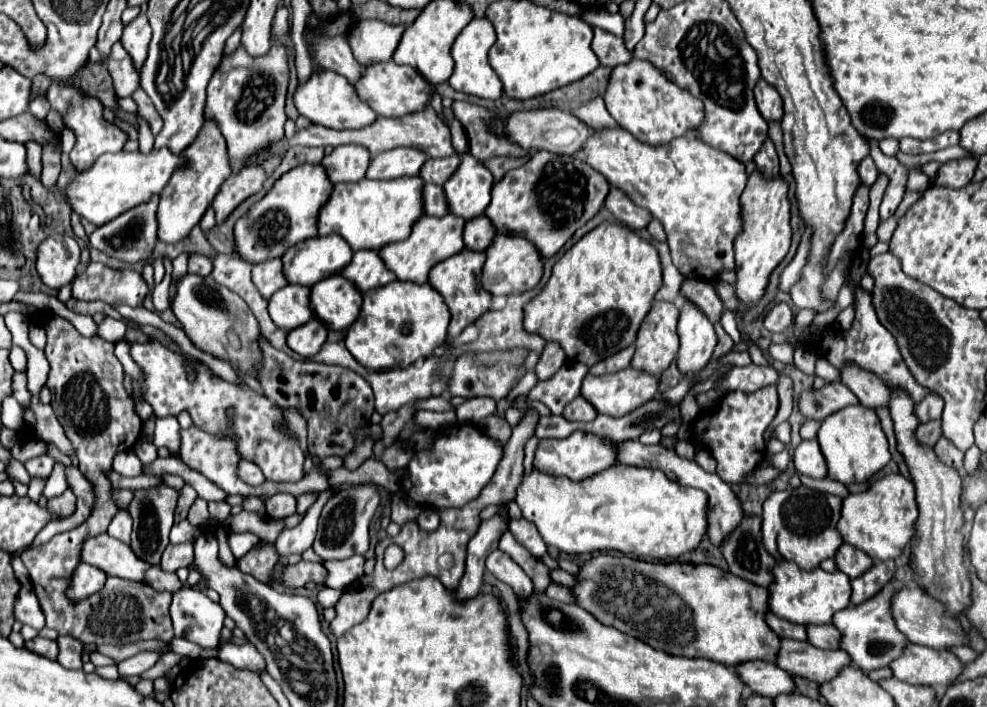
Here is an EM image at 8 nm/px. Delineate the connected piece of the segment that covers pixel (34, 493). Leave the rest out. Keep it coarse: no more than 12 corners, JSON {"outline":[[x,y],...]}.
{"outline":[[31,478],[27,495],[39,501],[45,487],[45,479]]}

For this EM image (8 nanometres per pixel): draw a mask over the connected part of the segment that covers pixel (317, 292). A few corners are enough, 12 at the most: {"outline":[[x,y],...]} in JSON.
{"outline":[[343,275],[311,287],[311,309],[331,329],[347,329],[363,295]]}

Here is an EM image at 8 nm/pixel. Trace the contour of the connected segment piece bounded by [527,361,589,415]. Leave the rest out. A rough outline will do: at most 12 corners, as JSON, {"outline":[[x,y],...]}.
{"outline":[[569,361],[527,397],[553,415],[579,395],[589,369]]}

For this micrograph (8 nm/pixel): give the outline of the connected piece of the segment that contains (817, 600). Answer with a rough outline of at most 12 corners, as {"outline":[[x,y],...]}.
{"outline":[[777,561],[769,611],[801,625],[849,607],[851,579]]}

